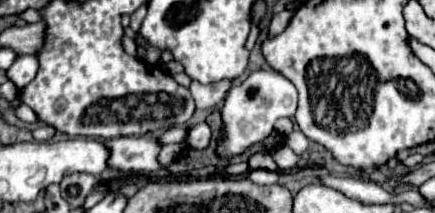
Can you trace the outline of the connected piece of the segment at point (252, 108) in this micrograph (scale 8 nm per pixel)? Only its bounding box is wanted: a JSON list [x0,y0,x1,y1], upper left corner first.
[218,70,298,158]

